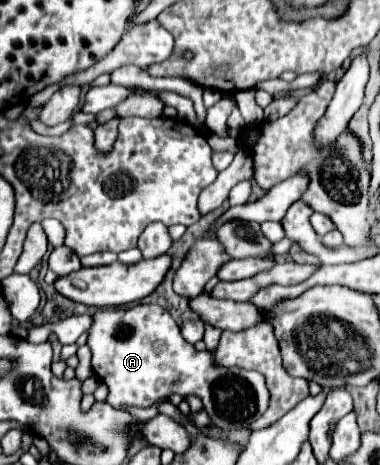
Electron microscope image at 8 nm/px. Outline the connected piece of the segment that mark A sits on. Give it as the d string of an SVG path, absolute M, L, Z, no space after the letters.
M136 305L130 309L110 309L94 313L92 327L88 329L88 347L92 349L92 369L96 377L110 387L108 403L120 407L150 407L160 399L178 393L182 397L194 393L204 401L204 407L218 429L242 429L256 421L268 409L268 387L258 371L244 371L238 367L214 367L208 351L196 351L194 345L184 341L178 323L160 305Z

